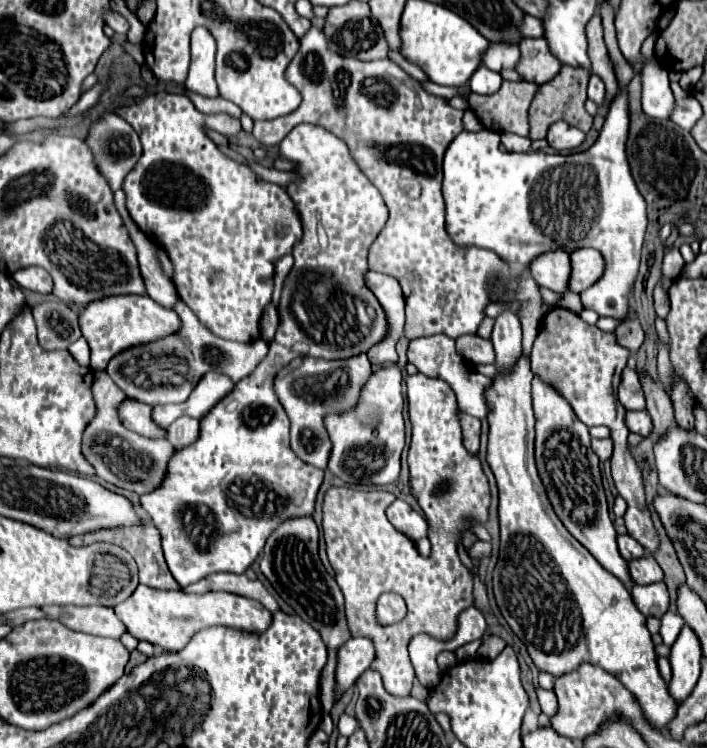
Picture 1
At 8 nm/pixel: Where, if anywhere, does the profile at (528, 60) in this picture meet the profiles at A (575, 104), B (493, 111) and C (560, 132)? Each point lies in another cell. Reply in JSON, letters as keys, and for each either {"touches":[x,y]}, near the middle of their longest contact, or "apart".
{"A":{"touches":[552,77]},"B":{"touches":[530,82]},"C":"apart"}

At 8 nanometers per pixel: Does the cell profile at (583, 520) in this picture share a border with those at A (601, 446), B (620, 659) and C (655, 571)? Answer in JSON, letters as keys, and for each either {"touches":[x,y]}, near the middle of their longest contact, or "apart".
{"A":{"touches":[594,452]},"B":{"touches":[551,503]},"C":{"touches":[628,574]}}

